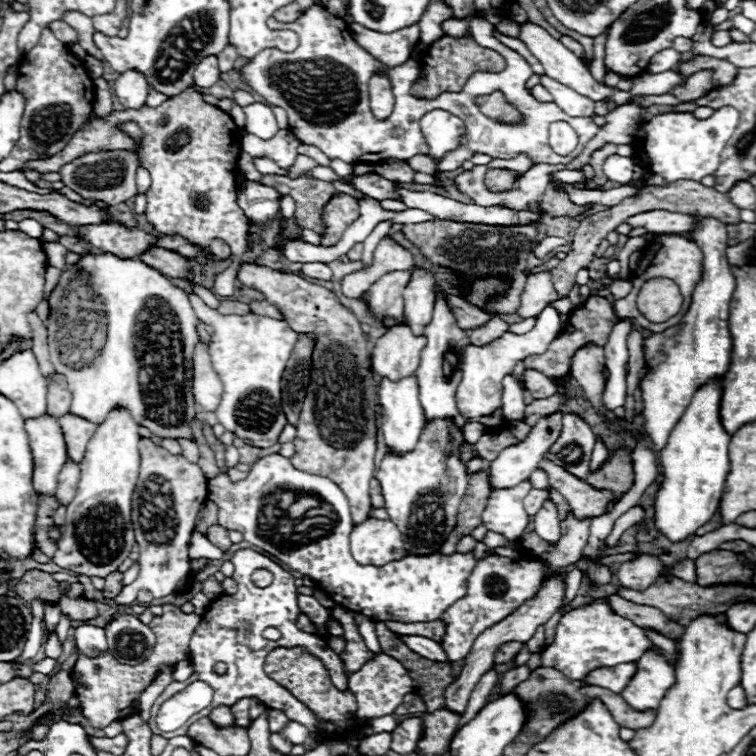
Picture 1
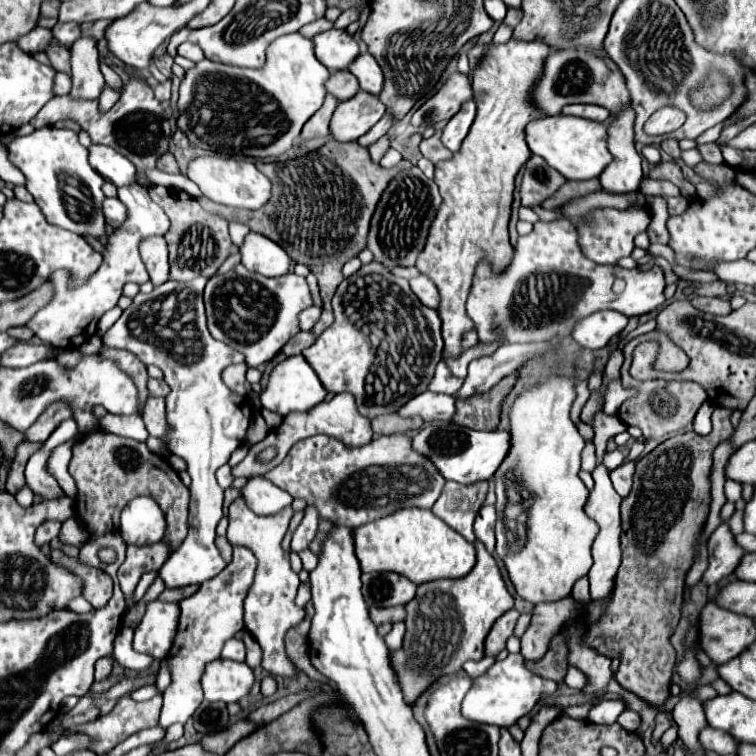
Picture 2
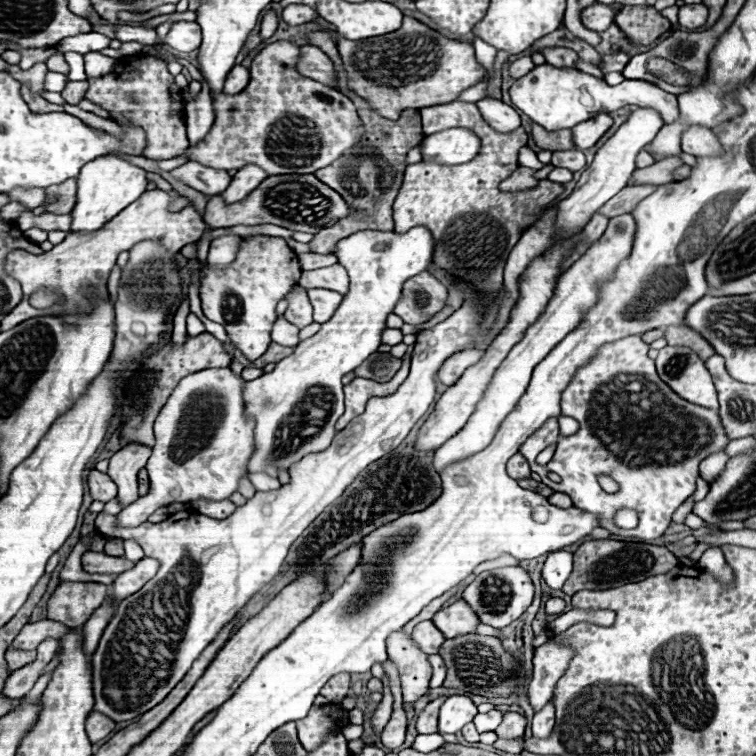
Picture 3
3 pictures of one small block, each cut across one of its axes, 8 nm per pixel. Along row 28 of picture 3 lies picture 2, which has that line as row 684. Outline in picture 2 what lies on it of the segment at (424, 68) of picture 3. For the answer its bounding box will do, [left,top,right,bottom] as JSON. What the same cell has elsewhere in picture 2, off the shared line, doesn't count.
[390,542,514,706]

